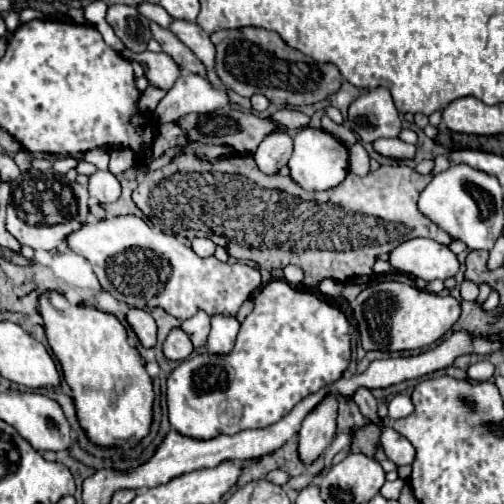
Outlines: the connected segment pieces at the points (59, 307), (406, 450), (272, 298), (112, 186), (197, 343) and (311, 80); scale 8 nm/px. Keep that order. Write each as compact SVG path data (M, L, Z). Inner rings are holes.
M56 290L38 296L38 312L44 320L48 344L72 388L78 420L88 438L102 446L136 446L150 432L154 390L144 360L128 344L128 332L122 322L114 314L88 304L70 304Z
M384 426L380 442L382 442L382 448L384 448L386 456L392 462L396 462L398 466L406 466L406 464L414 462L414 456L416 456L414 446L402 434L398 434L394 428Z
M272 280L254 294L254 310L240 326L236 346L224 354L196 354L184 360L168 378L166 404L170 426L196 440L210 440L220 434L236 434L250 428L266 428L304 400L308 394L318 392L326 384L336 382L350 364L350 324L346 316L326 304L322 298L294 290L286 280Z
M96 170L90 176L88 190L90 190L90 196L94 196L100 204L116 202L120 198L120 182L118 182L118 178L112 172Z
M196 312L192 318L184 320L180 328L190 336L194 348L200 348L206 344L210 332L210 316L206 312Z
M236 28L218 30L210 36L216 46L216 72L226 84L240 96L264 94L270 102L278 106L308 106L316 104L342 86L340 70L326 62L320 64L310 56L288 46L276 32L264 28Z

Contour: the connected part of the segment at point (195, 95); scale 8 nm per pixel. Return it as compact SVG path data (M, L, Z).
M182 74L176 84L160 100L154 116L158 124L178 120L190 112L208 114L228 106L230 98L226 90L216 90L204 76Z

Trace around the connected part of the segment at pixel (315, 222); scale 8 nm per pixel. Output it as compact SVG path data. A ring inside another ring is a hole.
M182 154L182 156L174 158L170 164L166 164L164 168L156 170L156 172L148 172L148 174L144 176L144 180L136 186L136 190L134 190L132 196L134 196L136 206L138 206L150 220L156 216L156 220L162 224L162 228L164 228L168 234L174 234L174 236L180 236L180 238L188 238L188 240L192 240L192 238L196 238L196 236L210 238L214 244L218 244L218 246L222 246L222 248L228 246L228 254L230 254L230 256L236 256L238 260L254 260L258 266L268 268L268 270L284 268L284 266L288 266L288 264L296 264L296 266L300 266L300 268L304 270L304 284L308 284L308 290L312 290L314 294L320 294L320 282L322 282L324 278L332 278L332 280L336 280L336 282L344 282L344 280L348 280L348 278L352 278L352 276L366 276L366 274L372 274L372 266L374 266L376 258L378 258L380 254L384 254L384 252L394 250L398 244L402 244L402 242L406 242L406 240L412 240L412 238L432 238L432 240L436 240L436 242L440 242L440 244L450 244L450 242L454 242L454 238L452 238L448 232L442 232L442 228L438 228L438 224L434 224L428 216L422 216L422 212L418 210L418 204L416 204L420 192L428 186L428 182L432 180L432 176L434 176L436 172L444 170L444 166L450 166L448 158L444 158L444 156L438 156L434 162L436 162L434 172L432 172L432 174L426 174L426 176L414 172L414 170L408 168L408 166L392 166L392 164L386 164L386 166L380 166L378 170L368 172L366 176L358 176L358 174L348 172L346 180L342 180L342 184L340 184L338 188L330 188L330 190L324 190L324 192L308 192L308 190L304 190L300 184L296 184L290 176L280 176L280 174L266 176L266 174L262 174L262 172L256 168L252 156L234 154L234 156L230 156L230 158L224 158L224 160L216 162L216 164L206 164L206 162L200 162L200 160L192 158L192 156Z

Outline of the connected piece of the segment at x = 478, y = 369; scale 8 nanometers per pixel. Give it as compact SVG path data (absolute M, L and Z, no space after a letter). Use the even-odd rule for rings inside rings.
M480 361L467 369L467 375L472 381L483 382L493 377L494 370L494 366L489 361Z

